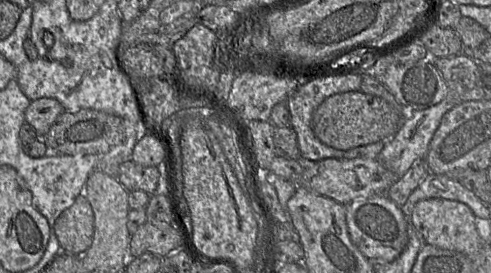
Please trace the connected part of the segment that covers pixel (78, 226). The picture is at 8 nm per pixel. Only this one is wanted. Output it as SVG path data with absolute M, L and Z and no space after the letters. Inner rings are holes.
M84 192L60 214L55 222L55 232L61 252L81 257L90 247L94 235L94 214Z

